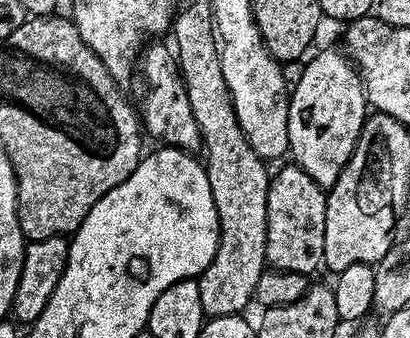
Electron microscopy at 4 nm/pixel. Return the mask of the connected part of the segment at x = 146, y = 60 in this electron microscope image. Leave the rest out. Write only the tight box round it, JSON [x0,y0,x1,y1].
[140,42,202,153]

